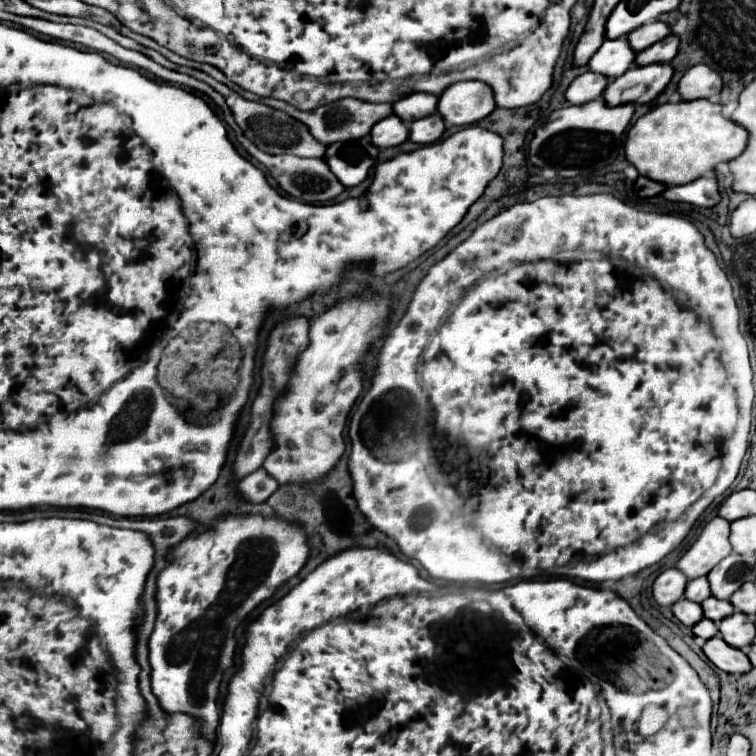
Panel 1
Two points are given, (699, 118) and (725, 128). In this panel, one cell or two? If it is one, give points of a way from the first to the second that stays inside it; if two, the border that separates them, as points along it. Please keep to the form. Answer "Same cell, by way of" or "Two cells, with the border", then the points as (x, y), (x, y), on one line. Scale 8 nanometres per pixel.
Same cell, by way of (704, 133)

